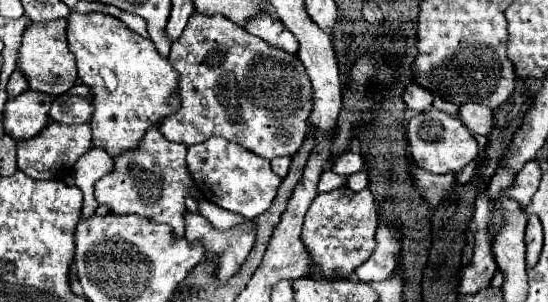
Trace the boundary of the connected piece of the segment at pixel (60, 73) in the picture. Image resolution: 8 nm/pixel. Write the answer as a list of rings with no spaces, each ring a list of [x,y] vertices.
[[[53,19],[47,23],[29,23],[23,33],[23,41],[17,53],[17,67],[21,69],[33,91],[43,91],[55,97],[69,91],[77,81],[75,57],[67,45],[65,25],[67,25],[65,19]]]

